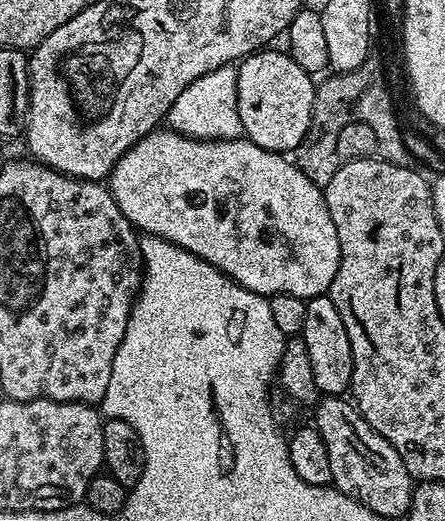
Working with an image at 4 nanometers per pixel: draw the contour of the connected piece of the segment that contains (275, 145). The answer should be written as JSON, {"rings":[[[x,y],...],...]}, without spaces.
{"rings":[[[265,47],[239,62],[236,78],[238,115],[242,119],[243,136],[266,151],[288,155],[297,150],[311,125],[311,115],[314,111],[317,85],[311,81],[310,73],[302,71],[302,67],[298,67],[298,63],[294,63],[294,59],[288,56],[287,52],[280,50],[279,53],[276,47]]]}

